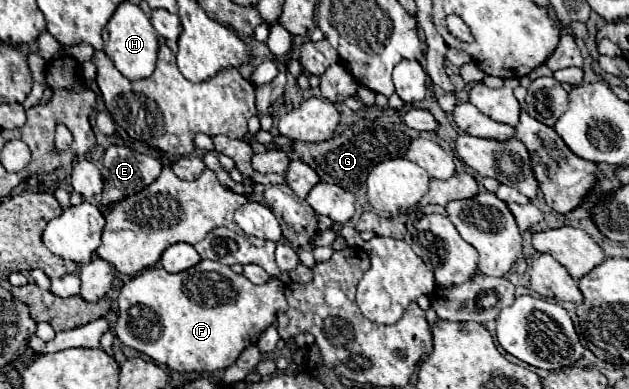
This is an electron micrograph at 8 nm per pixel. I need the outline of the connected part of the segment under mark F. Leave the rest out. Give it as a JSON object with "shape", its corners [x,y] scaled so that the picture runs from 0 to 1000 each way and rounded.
{"shape":[[[318,671],[315,681],[277,707],[258,686],[242,686],[200,722],[191,743],[181,856],[194,887],[235,913],[251,938],[264,938],[273,954],[334,959],[372,938],[385,897],[404,887],[413,856],[429,841],[439,825],[439,810],[452,805],[452,794],[458,794],[458,779],[452,763],[452,728],[445,717],[404,733],[350,671]]]}

